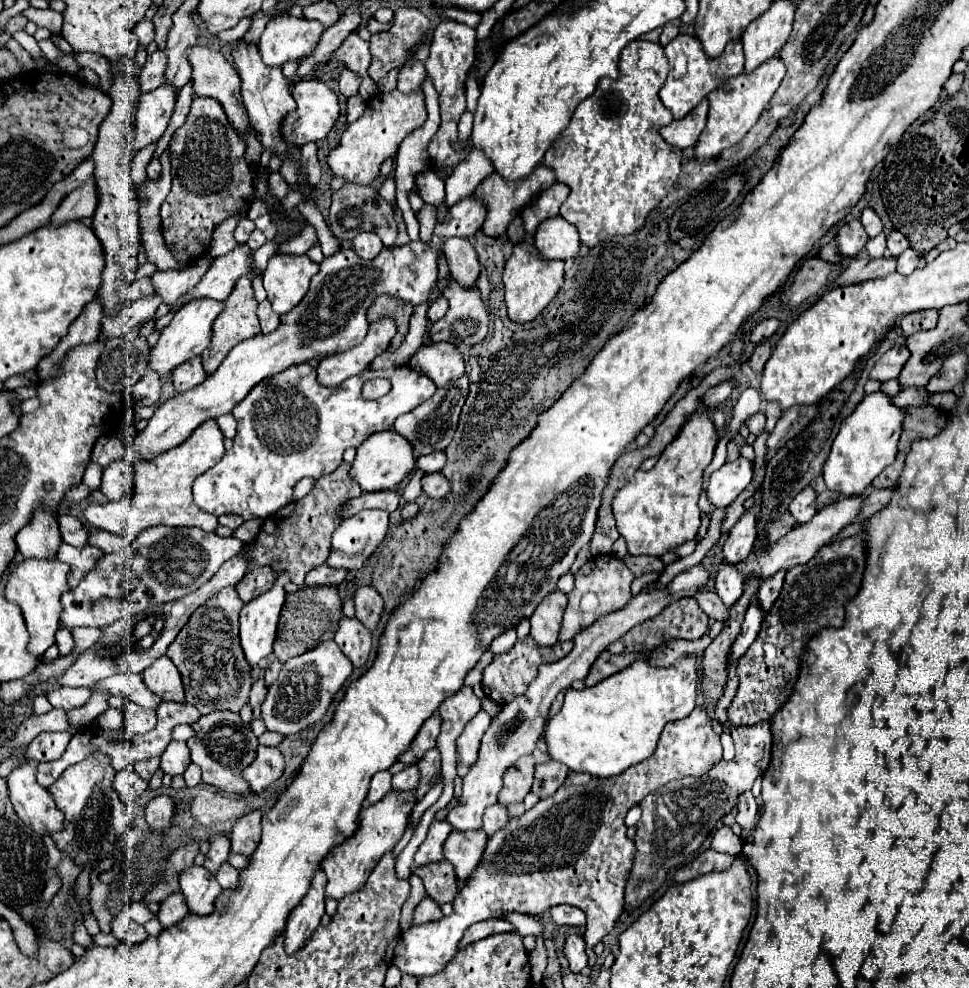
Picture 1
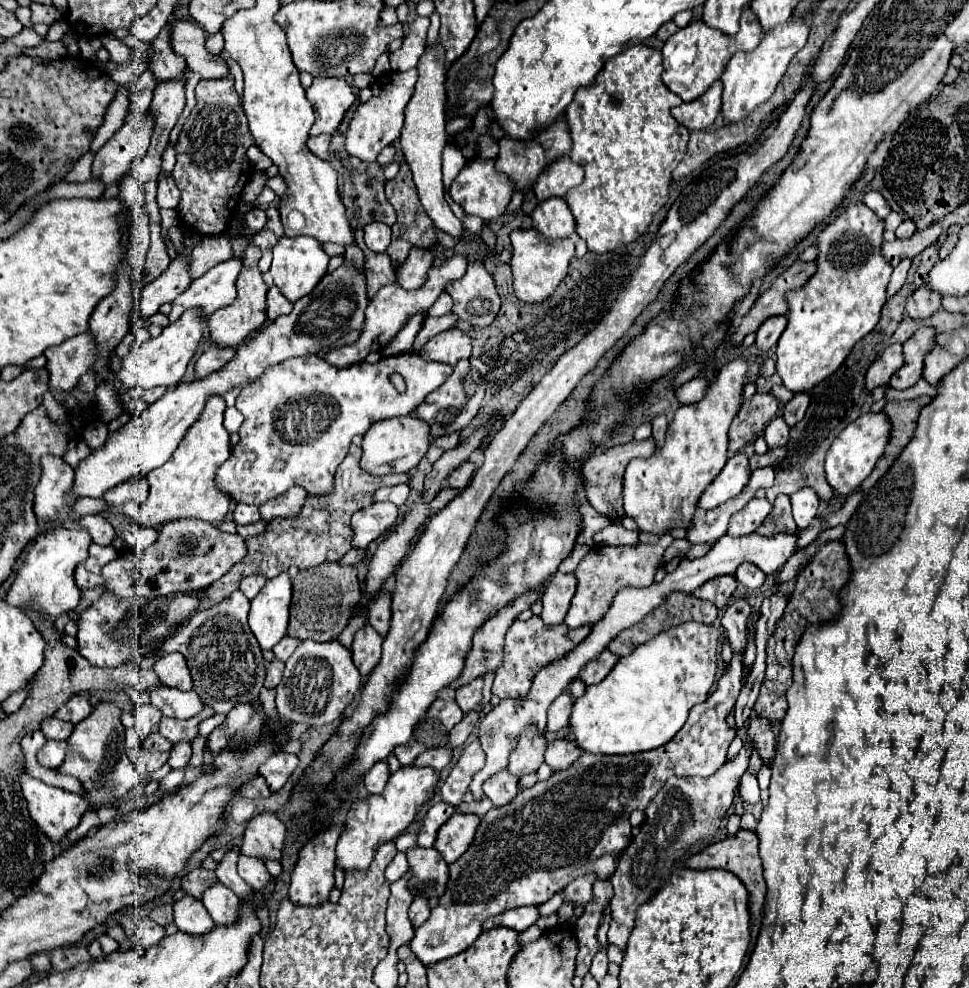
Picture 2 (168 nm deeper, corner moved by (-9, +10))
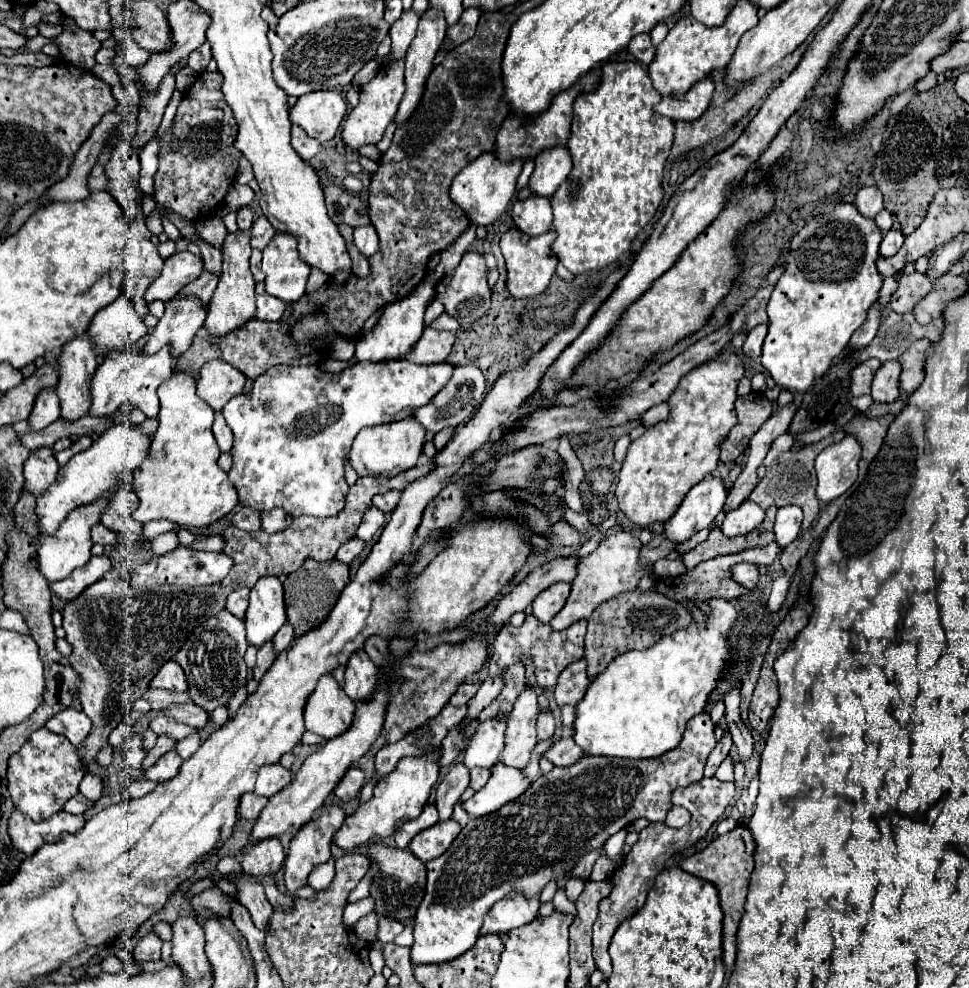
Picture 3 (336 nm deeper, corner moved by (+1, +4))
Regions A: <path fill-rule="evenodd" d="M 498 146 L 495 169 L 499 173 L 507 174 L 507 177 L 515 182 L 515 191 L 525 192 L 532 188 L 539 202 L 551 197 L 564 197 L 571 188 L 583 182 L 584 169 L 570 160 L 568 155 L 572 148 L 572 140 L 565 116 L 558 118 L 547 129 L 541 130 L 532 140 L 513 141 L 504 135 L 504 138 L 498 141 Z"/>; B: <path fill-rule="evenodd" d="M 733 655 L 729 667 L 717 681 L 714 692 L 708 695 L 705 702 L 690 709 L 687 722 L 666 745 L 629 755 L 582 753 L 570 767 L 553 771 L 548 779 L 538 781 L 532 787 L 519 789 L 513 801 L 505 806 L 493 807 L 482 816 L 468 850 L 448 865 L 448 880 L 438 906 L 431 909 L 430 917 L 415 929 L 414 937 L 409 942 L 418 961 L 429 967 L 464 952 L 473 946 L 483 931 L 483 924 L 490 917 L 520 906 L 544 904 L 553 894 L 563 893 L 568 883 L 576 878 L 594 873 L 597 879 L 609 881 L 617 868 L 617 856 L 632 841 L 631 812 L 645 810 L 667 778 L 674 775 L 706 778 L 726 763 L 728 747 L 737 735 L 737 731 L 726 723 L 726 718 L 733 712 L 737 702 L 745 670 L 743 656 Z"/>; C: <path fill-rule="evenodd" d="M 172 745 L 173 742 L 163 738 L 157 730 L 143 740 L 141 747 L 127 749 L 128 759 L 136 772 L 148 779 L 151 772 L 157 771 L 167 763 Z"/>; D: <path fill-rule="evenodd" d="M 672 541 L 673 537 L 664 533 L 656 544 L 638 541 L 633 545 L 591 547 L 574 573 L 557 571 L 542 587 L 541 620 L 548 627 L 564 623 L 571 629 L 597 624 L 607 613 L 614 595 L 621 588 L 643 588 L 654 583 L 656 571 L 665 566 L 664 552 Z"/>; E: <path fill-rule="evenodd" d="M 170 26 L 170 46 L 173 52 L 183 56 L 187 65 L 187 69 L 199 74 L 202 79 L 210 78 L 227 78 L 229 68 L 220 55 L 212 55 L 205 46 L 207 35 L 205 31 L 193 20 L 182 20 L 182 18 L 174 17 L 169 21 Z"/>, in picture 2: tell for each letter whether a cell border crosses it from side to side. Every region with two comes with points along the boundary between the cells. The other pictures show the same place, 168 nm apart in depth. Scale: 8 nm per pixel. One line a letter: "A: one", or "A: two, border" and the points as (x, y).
A: two, border (567, 154), (558, 157), (549, 164), (536, 177), (532, 187)
B: one
C: two, border (140, 747), (149, 751), (168, 753)
D: two, border (572, 573), (576, 578), (576, 589), (571, 597), (563, 622)
E: one

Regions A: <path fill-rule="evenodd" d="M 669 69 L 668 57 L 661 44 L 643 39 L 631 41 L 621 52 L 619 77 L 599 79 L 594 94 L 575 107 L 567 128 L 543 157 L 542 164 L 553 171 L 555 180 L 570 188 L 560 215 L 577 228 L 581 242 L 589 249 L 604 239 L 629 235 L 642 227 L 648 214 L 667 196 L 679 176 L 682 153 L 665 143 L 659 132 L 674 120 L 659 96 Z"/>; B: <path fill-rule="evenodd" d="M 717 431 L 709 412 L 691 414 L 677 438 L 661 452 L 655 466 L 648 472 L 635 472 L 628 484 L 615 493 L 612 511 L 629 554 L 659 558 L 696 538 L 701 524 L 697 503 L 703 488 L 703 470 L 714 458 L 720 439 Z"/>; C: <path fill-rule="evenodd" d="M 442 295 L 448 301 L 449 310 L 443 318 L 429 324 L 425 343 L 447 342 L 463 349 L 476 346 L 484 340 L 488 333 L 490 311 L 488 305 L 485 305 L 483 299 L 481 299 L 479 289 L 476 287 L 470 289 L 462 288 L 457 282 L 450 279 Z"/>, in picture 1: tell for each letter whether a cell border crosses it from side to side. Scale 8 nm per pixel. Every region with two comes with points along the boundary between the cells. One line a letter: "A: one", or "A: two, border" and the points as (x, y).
A: one
B: one
C: one

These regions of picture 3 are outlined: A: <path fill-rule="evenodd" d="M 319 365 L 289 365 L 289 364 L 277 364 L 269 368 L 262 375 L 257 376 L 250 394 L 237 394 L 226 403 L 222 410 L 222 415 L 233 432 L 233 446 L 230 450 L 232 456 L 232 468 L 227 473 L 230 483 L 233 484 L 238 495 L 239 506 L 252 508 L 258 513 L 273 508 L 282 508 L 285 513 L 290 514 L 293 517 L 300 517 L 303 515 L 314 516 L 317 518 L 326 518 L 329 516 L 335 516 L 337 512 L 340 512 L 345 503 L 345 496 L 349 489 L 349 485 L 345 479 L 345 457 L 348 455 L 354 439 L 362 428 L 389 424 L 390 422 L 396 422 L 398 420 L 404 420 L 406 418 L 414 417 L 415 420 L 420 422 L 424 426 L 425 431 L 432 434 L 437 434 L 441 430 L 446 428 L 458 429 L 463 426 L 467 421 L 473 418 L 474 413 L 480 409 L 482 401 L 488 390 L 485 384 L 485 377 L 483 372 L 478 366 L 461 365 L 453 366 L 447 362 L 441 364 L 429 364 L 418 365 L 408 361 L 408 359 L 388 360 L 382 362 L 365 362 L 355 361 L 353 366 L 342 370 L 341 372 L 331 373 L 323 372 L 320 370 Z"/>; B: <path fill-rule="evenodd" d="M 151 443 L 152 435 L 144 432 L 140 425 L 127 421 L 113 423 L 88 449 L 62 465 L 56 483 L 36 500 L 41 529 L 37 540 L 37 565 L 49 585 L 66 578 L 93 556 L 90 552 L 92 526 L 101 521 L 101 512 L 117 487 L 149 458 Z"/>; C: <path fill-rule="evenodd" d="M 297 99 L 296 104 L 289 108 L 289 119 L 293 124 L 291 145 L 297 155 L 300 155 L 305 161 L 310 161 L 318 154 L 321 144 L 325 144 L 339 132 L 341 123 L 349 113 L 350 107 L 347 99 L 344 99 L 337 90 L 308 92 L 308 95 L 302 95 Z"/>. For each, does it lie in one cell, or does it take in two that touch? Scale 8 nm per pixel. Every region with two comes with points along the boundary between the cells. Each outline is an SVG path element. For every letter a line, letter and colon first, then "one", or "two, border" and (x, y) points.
A: two, border (455, 366), (447, 381), (435, 395), (412, 414), (413, 416)
B: two, border (116, 488), (103, 493), (90, 503), (79, 505), (55, 530), (39, 537)
C: two, border (293, 125), (297, 125), (307, 135), (321, 143)

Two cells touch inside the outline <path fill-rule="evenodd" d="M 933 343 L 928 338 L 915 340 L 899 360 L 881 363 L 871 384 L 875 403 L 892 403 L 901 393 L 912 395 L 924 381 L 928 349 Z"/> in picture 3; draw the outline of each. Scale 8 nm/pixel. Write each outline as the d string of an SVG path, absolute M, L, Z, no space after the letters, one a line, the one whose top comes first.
M928 338L915 340L908 351L900 357L902 365L900 373L900 391L912 395L924 381L928 349L933 343Z
M887 360L881 363L871 384L871 396L875 403L892 403L901 396L899 360Z

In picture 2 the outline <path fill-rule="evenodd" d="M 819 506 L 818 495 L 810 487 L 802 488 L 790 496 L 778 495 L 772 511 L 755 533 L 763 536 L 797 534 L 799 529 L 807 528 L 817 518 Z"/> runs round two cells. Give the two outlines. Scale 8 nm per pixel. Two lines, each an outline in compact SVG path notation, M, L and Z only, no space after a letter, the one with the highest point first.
M802 488L789 496L791 501L792 518L798 529L807 528L810 522L817 518L820 501L812 488Z
M781 494L776 497L772 511L764 519L756 534L771 536L776 534L797 534L798 527L792 518L791 501L789 496Z

